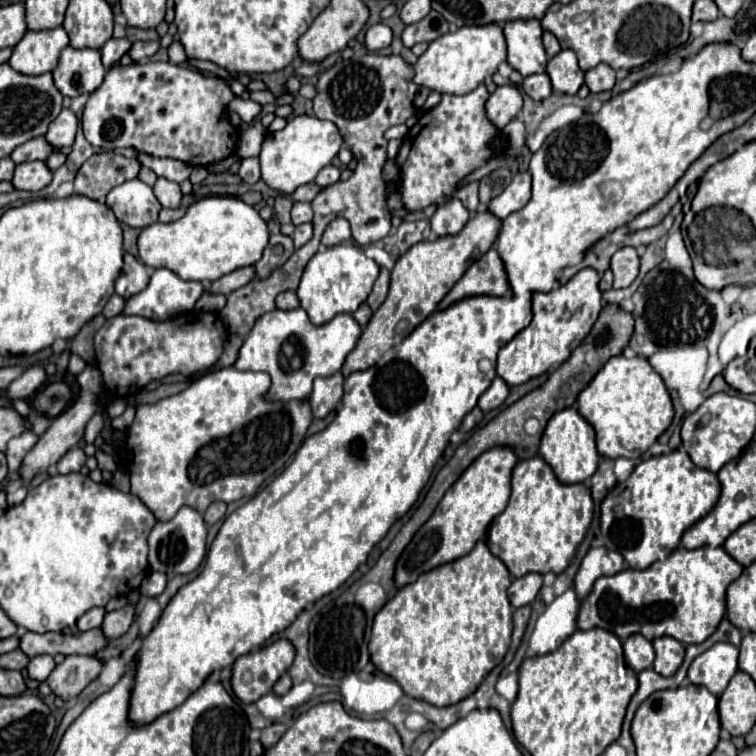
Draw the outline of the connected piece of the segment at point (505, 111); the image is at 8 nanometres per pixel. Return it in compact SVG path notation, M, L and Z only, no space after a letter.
M502 85L486 101L486 117L496 129L504 129L522 109L522 95L516 87Z

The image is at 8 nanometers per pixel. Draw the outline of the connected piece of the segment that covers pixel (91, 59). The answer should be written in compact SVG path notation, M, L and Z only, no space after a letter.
M66 47L54 69L54 85L64 97L78 97L98 89L106 75L98 49Z

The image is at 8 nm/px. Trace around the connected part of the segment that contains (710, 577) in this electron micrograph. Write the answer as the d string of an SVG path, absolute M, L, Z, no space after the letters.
M678 547L666 561L658 561L644 571L624 569L622 573L600 577L592 593L580 603L578 629L602 627L620 639L640 633L648 641L668 635L686 645L702 643L722 621L726 613L726 587L740 573L742 565L722 547Z

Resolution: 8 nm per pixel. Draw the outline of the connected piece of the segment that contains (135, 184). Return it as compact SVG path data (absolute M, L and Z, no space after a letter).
M132 179L114 187L106 197L106 205L114 211L120 223L140 229L154 225L162 209L156 195L152 193L152 187L140 179Z

